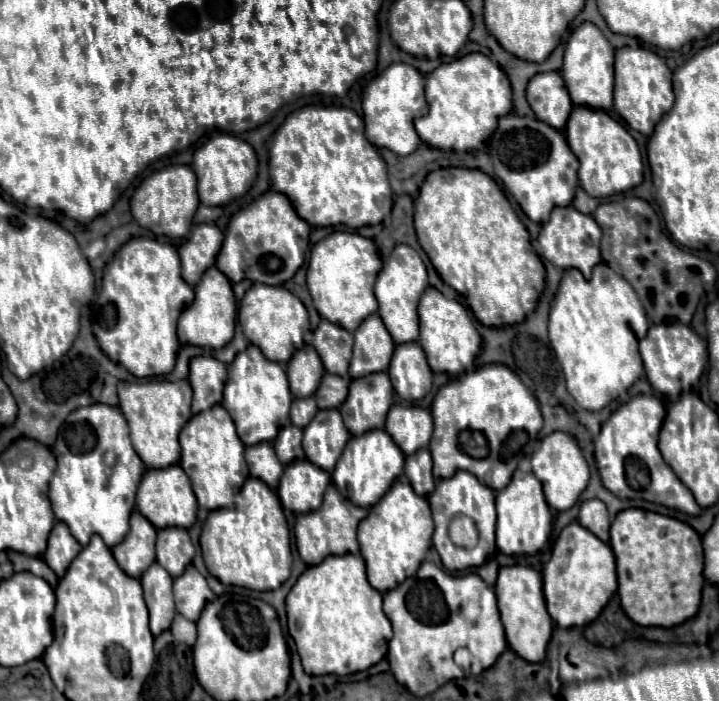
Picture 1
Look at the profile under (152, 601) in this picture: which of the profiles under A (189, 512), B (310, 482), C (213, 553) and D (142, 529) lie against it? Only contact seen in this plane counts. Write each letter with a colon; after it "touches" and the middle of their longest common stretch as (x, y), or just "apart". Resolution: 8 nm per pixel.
A: apart
B: apart
C: apart
D: touches (146, 569)

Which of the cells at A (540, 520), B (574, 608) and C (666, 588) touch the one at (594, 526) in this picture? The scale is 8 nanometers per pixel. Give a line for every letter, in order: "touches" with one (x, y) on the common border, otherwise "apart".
A: apart
B: touches (591, 532)
C: touches (609, 530)

